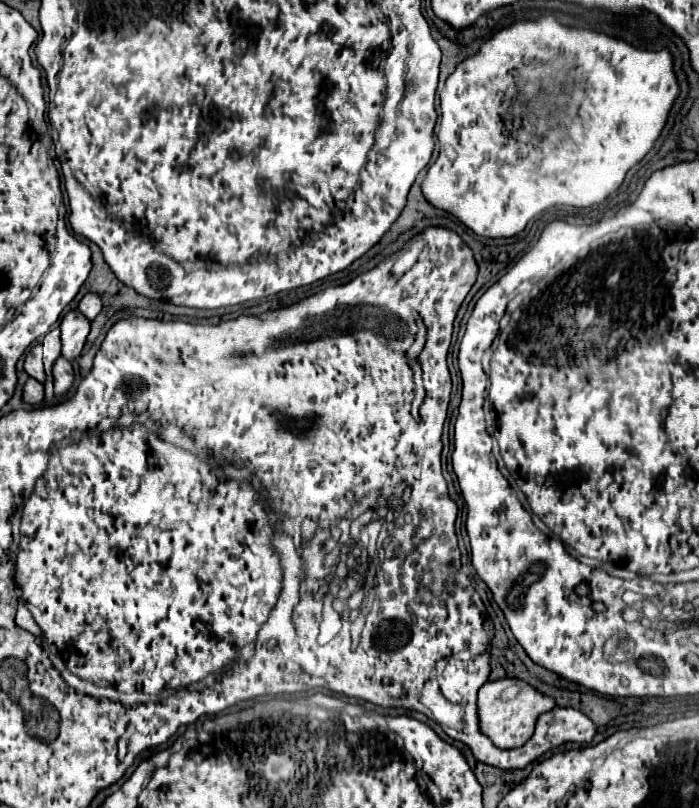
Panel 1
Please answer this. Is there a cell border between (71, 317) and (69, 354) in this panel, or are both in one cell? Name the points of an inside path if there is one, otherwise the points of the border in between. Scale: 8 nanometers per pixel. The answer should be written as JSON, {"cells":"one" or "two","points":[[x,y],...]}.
{"cells":"one","points":[[68,340]]}

